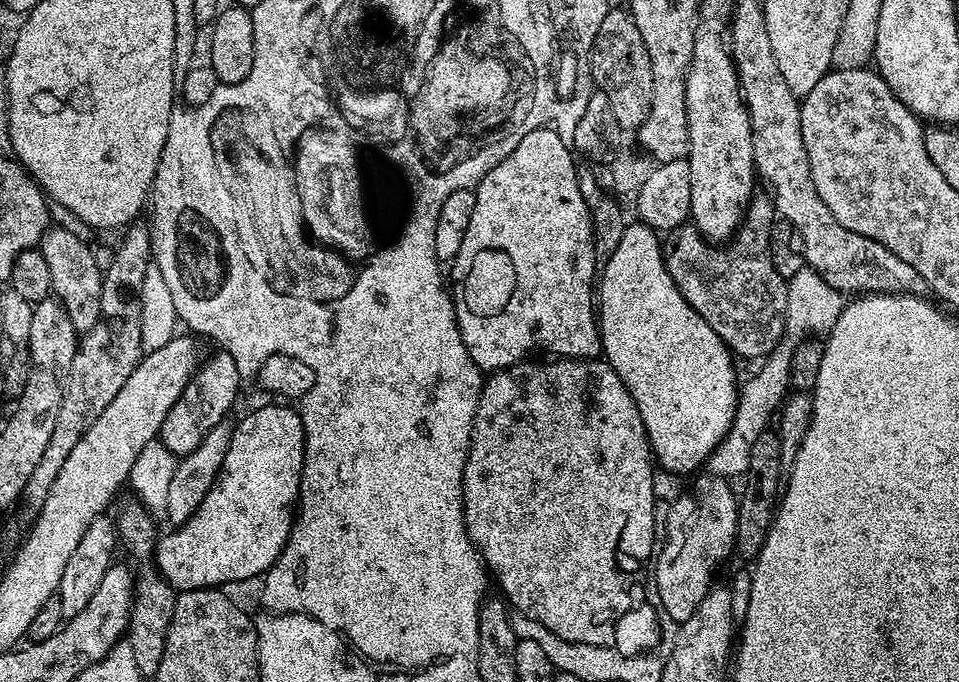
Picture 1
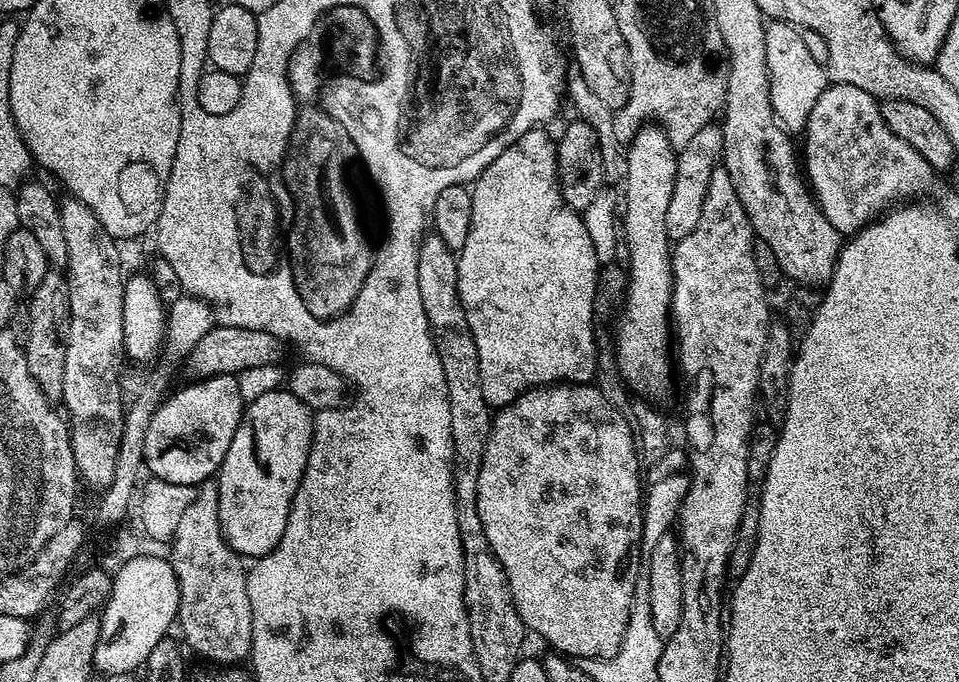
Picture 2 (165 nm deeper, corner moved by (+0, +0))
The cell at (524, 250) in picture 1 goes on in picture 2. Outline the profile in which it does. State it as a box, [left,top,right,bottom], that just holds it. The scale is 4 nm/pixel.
[456,126,602,410]

